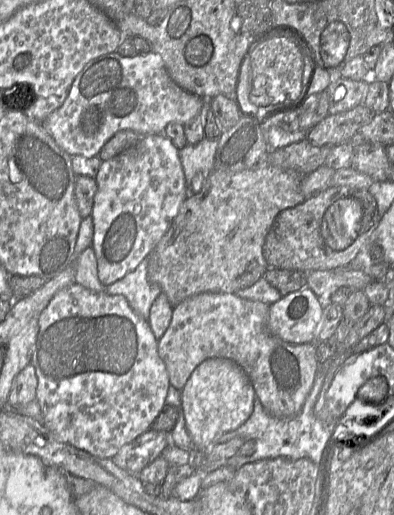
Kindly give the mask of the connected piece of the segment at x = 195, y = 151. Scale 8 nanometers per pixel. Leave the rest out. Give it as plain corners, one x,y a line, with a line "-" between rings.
204,137
197,144
187,144
179,150
179,157
188,186
188,195
190,194
191,180
197,173
202,173
206,177
214,170
218,142
219,140

